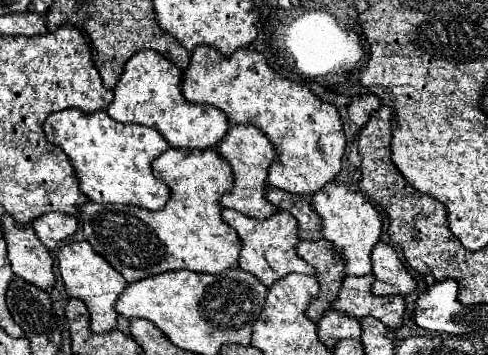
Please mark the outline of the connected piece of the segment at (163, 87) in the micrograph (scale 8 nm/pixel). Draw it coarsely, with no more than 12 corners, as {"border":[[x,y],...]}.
{"border":[[151,49],[125,63],[107,107],[171,147],[207,149],[221,109],[181,93],[181,71]]}

